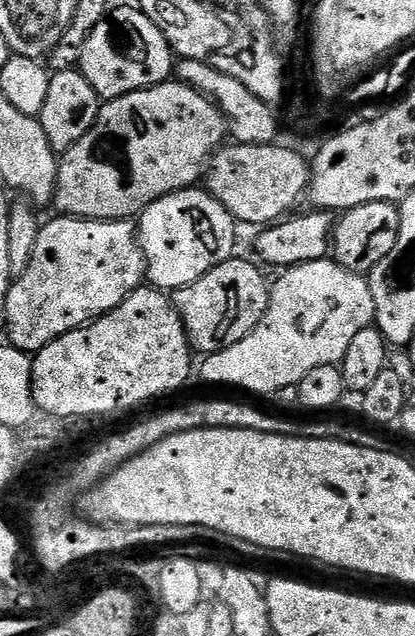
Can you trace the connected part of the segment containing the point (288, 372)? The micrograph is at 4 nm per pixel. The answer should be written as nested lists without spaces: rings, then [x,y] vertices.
[[[332,258],[324,260],[309,260],[305,264],[297,264],[293,268],[284,269],[280,273],[281,276],[276,281],[275,279],[271,284],[271,291],[269,293],[269,305],[263,314],[263,318],[259,322],[259,326],[255,326],[255,330],[251,330],[251,334],[247,334],[239,342],[235,342],[231,346],[221,348],[217,352],[208,353],[204,357],[205,360],[200,361],[199,376],[206,380],[209,384],[230,384],[233,388],[242,388],[245,392],[266,392],[272,394],[280,390],[283,386],[295,386],[300,384],[303,378],[307,378],[307,373],[310,370],[315,370],[315,366],[331,366],[332,364],[340,365],[343,357],[347,354],[347,346],[351,346],[351,341],[355,338],[355,334],[359,334],[359,330],[367,330],[374,327],[375,324],[375,302],[371,298],[371,290],[369,289],[369,281],[360,272],[352,272],[347,270],[343,265],[338,264]]]

